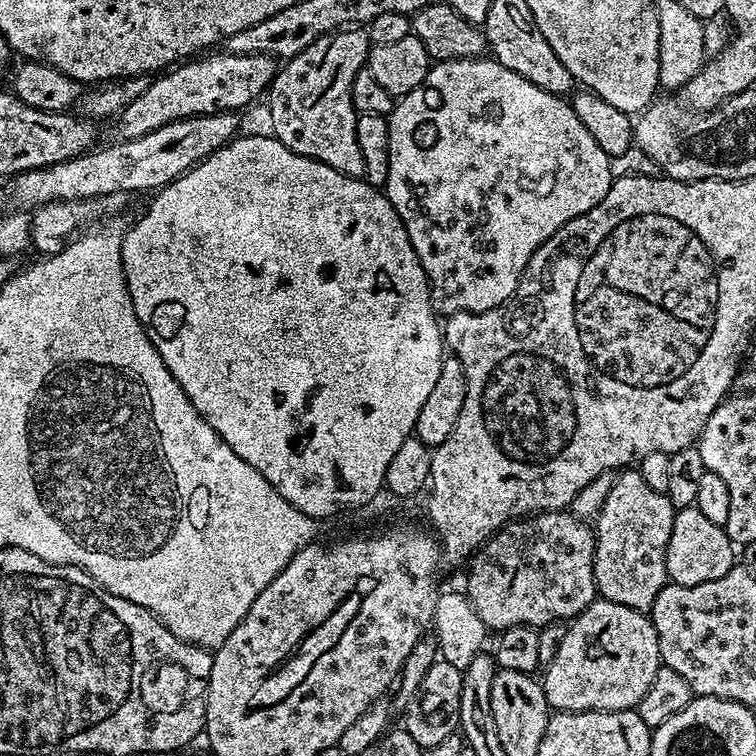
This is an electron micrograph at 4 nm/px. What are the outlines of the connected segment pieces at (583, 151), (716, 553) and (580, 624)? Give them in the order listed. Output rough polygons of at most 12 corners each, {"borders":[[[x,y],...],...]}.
{"borders":[[[433,63],[386,195],[437,317],[516,293],[610,190],[567,99]],[[697,508],[677,511],[669,581],[698,586],[737,563],[731,538]],[[597,598],[543,669],[549,709],[626,712],[660,667],[651,619]]]}

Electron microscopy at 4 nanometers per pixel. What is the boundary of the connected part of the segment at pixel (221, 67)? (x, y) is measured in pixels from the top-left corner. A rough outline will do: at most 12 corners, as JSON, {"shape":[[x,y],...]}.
{"shape":[[204,54],[121,110],[120,140],[236,112],[267,93],[266,54]]}

